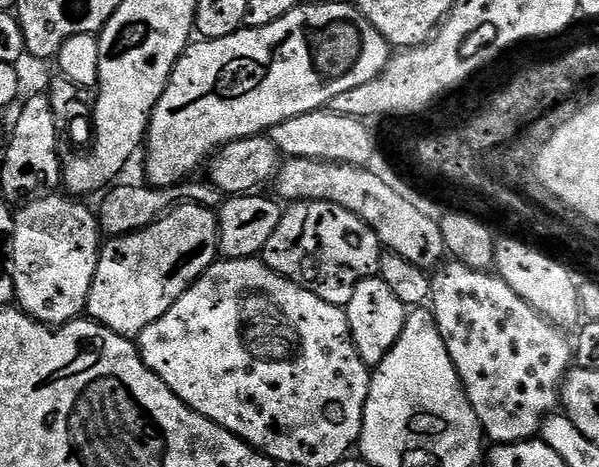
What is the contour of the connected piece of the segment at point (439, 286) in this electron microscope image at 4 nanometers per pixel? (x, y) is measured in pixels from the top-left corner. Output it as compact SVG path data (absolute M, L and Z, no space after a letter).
M457 260L447 261L445 264L439 265L437 269L433 271L430 279L429 305L434 311L434 324L437 326L440 336L448 348L448 356L452 356L452 364L460 376L462 387L466 390L468 400L472 404L472 408L480 420L483 435L485 435L489 441L491 438L491 443L494 444L531 441L531 439L539 433L542 420L559 409L560 383L562 379L566 377L572 366L571 339L566 339L565 336L562 335L565 333L563 333L559 327L555 326L553 322L549 322L543 314L537 314L527 302L520 300L520 296L516 296L516 292L512 292L512 288L508 288L508 284L504 284L504 280L498 277L497 273L491 272L490 270L468 268L468 264L464 264Z

